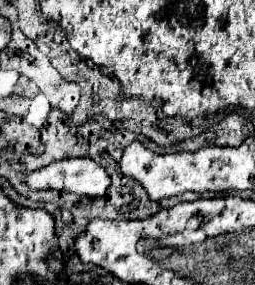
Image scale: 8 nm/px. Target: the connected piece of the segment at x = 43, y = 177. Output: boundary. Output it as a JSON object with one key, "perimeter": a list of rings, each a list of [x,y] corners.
{"perimeter":[[[90,157],[60,159],[48,167],[36,169],[26,177],[30,189],[54,189],[84,197],[102,197],[110,185],[104,167]]]}

